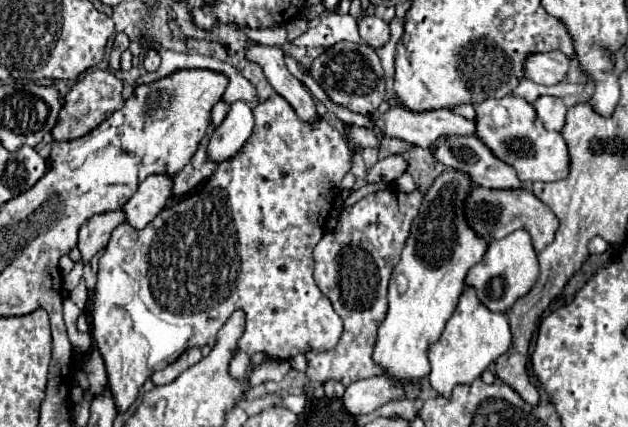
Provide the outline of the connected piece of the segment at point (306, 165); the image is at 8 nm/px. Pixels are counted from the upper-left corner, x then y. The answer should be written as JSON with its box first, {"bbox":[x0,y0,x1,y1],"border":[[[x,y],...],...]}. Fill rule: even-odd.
{"bbox":[91,95,351,411],"border":[[[281,95],[253,107],[253,115],[253,133],[233,159],[219,163],[203,185],[169,203],[145,229],[135,231],[129,223],[121,223],[99,259],[91,335],[105,359],[119,411],[125,411],[137,399],[139,387],[153,371],[165,369],[189,347],[213,347],[217,331],[235,309],[247,313],[239,353],[229,367],[237,379],[245,377],[249,359],[257,351],[289,359],[297,353],[329,351],[341,337],[341,317],[313,281],[313,247],[325,233],[327,213],[333,209],[337,191],[341,191],[341,179],[351,169],[347,141],[323,119],[317,121],[317,127],[301,123]],[[127,315],[133,321],[129,329]]]}

